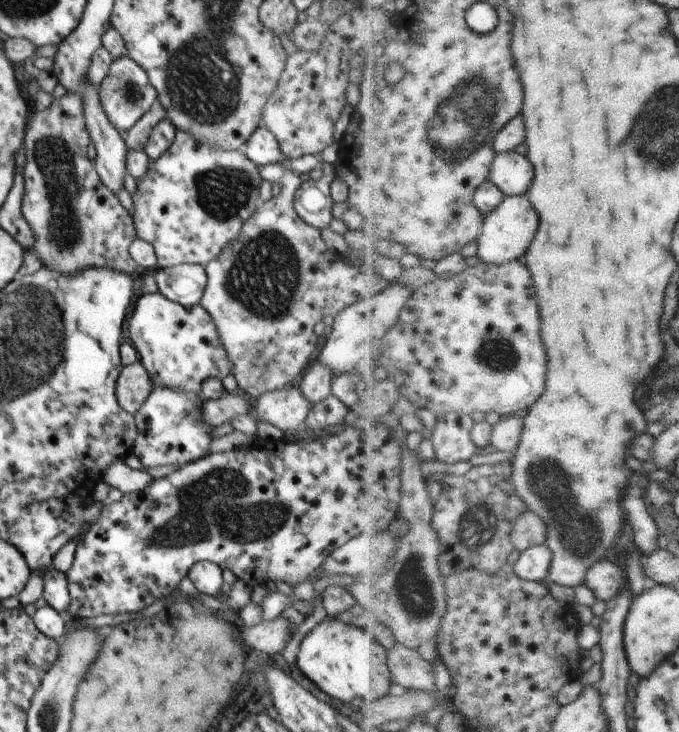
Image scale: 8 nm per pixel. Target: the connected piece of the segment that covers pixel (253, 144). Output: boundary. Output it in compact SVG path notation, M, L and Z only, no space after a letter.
M264 126L256 129L256 132L248 138L243 148L245 155L257 166L262 164L286 163L288 160L282 154L278 140L270 130Z

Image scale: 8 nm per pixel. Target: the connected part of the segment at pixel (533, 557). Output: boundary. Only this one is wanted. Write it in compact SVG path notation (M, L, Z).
M544 543L529 548L514 564L515 571L520 578L529 581L544 582L549 580L551 568L555 562L555 552Z

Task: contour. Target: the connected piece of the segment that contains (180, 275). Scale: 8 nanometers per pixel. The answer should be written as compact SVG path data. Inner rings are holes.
M186 263L170 268L157 268L155 280L159 292L168 300L191 307L200 302L207 276L202 265Z

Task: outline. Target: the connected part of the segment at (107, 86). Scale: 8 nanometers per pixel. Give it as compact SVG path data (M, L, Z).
M130 56L113 59L108 74L99 85L100 104L116 130L130 130L130 127L157 102L157 92L150 84L148 75Z

